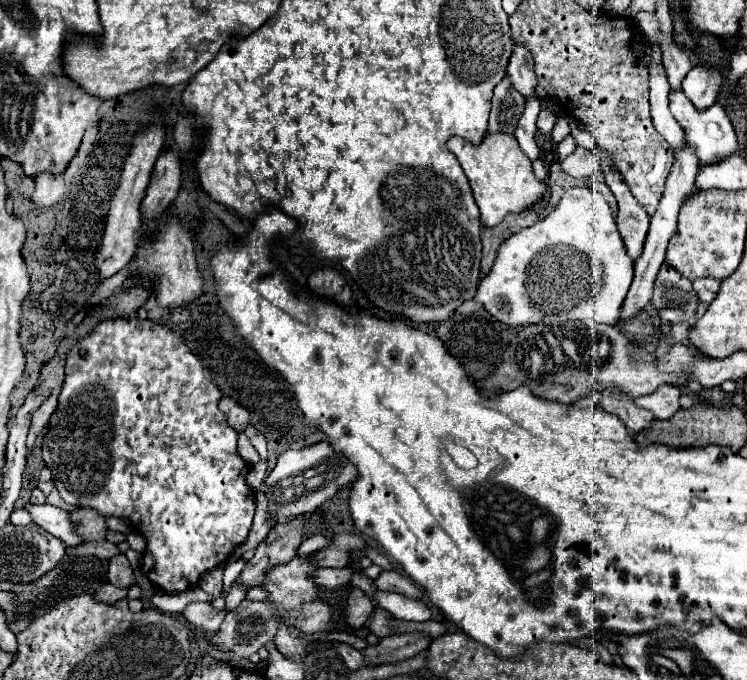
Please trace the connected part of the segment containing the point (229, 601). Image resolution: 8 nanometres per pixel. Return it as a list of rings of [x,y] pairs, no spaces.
[[[234,584],[232,590],[226,594],[226,610],[228,610],[228,612],[234,610],[234,608],[244,600],[244,598],[246,598],[246,590],[244,590],[242,586]]]

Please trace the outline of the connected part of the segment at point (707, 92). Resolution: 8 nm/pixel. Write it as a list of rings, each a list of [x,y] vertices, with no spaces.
[[[694,66],[682,82],[684,94],[696,108],[710,108],[720,92],[720,72],[708,66]]]

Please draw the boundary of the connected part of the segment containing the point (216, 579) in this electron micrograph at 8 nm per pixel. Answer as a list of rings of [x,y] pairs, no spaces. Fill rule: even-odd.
[[[216,566],[216,568],[208,570],[208,572],[204,572],[198,586],[208,594],[218,596],[222,592],[222,572],[224,572],[224,566]]]

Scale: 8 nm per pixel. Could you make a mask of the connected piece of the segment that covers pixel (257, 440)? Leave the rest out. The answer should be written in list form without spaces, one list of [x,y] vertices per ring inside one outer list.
[[[248,426],[248,428],[246,428],[246,436],[248,436],[248,440],[252,442],[252,446],[258,450],[260,458],[266,460],[266,438],[264,438],[254,426]]]

